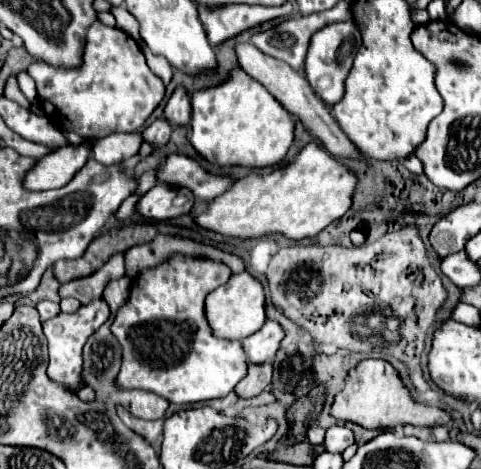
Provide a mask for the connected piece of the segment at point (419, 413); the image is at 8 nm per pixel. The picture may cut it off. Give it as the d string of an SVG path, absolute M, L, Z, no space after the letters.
M363 360L353 370L349 370L345 388L335 396L331 404L331 416L343 422L355 422L367 430L393 430L401 424L433 428L451 422L447 412L433 406L415 404L409 396L409 390L399 380L395 368L385 360Z

